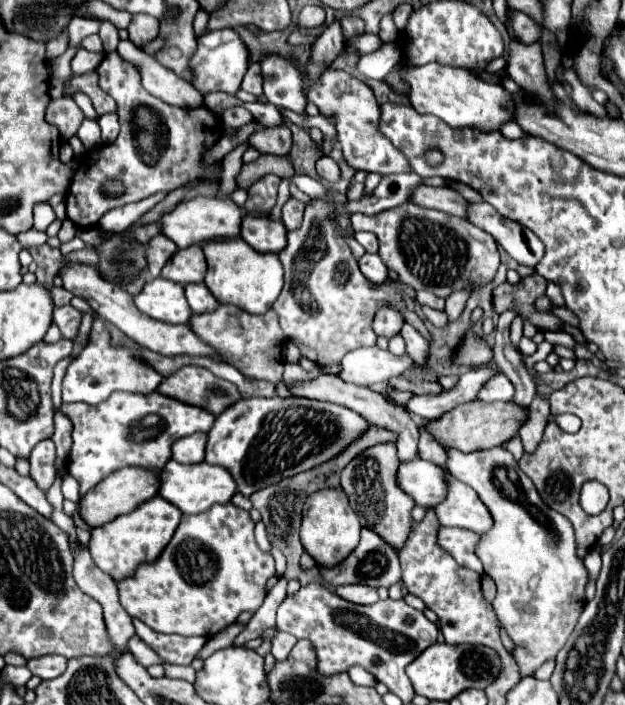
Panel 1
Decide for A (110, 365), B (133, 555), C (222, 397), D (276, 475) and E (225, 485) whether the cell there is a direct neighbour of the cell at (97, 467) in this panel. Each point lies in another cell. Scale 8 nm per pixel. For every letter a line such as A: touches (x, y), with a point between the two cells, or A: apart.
A: touches (109, 396)
B: apart
C: touches (186, 403)
D: touches (212, 425)
E: touches (164, 465)

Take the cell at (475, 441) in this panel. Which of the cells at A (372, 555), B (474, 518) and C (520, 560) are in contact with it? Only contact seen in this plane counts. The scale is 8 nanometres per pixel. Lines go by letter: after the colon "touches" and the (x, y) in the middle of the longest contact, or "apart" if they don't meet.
A: apart
B: apart
C: touches (472, 451)

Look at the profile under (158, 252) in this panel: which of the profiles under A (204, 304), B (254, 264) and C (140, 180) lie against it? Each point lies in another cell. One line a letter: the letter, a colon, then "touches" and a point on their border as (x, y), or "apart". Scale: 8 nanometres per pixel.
A: apart
B: apart
C: apart

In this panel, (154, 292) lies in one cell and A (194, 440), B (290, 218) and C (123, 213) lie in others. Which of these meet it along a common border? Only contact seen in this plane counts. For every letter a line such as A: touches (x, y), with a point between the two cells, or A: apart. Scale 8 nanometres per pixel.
A: apart
B: apart
C: apart

